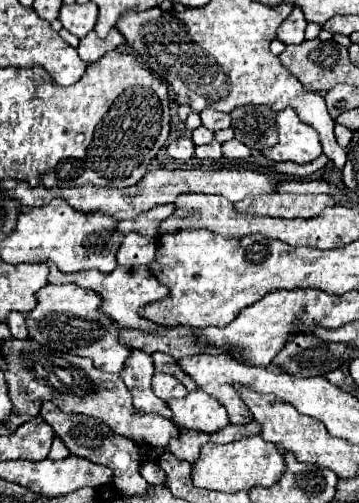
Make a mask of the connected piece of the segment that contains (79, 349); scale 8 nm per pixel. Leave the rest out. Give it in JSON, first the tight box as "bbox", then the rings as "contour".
{"bbox":[27,283,131,373],"contour":[[[73,283],[67,285],[47,285],[37,295],[39,303],[35,311],[27,313],[27,331],[29,339],[43,343],[55,351],[67,351],[71,355],[89,357],[95,367],[107,373],[121,373],[125,359],[131,355],[131,349],[119,343],[119,333],[115,321],[99,311],[99,295],[91,289],[81,289]]]}

